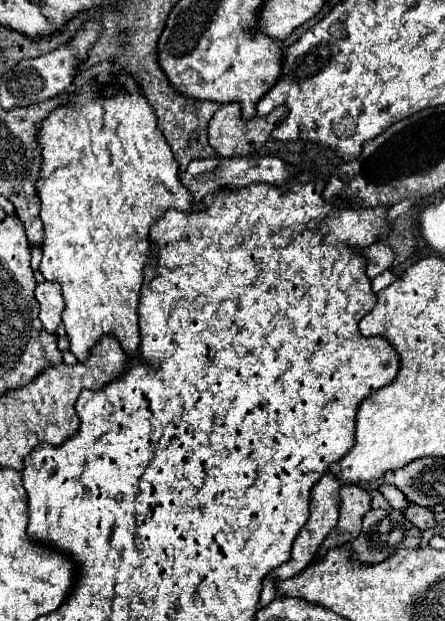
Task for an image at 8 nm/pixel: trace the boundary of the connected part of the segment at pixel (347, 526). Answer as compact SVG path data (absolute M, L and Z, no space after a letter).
M348 484L340 488L340 518L336 528L328 534L328 538L322 542L316 560L326 556L326 552L330 548L342 546L344 542L354 540L360 534L360 522L362 516L370 510L370 496L366 490L362 490L360 486Z

